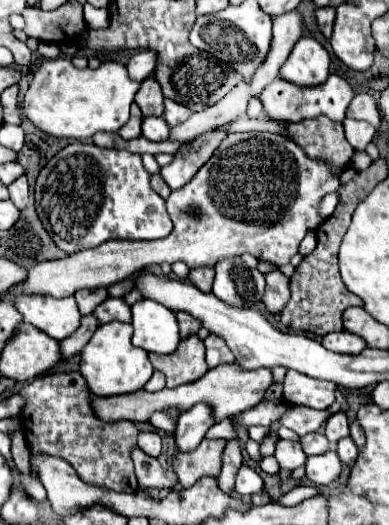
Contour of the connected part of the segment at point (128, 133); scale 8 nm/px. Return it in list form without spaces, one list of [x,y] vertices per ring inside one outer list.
[[[133,104],[133,106],[131,106],[131,118],[129,118],[129,122],[119,130],[119,134],[121,134],[125,140],[139,138],[139,136],[141,136],[141,122],[143,122],[143,114],[141,114],[139,106]]]

